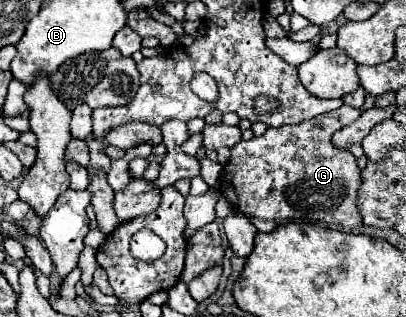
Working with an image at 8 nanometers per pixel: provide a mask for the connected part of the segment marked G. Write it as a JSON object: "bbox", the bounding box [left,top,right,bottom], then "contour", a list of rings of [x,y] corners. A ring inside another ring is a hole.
{"bbox":[220,106,362,228],"contour":[[[340,106],[302,124],[268,128],[262,136],[242,140],[232,148],[230,162],[224,166],[224,184],[220,192],[242,214],[260,220],[312,220],[356,228],[362,214],[356,208],[358,188],[362,184],[360,168],[352,152],[334,148],[332,134],[354,122],[362,110]]]}

